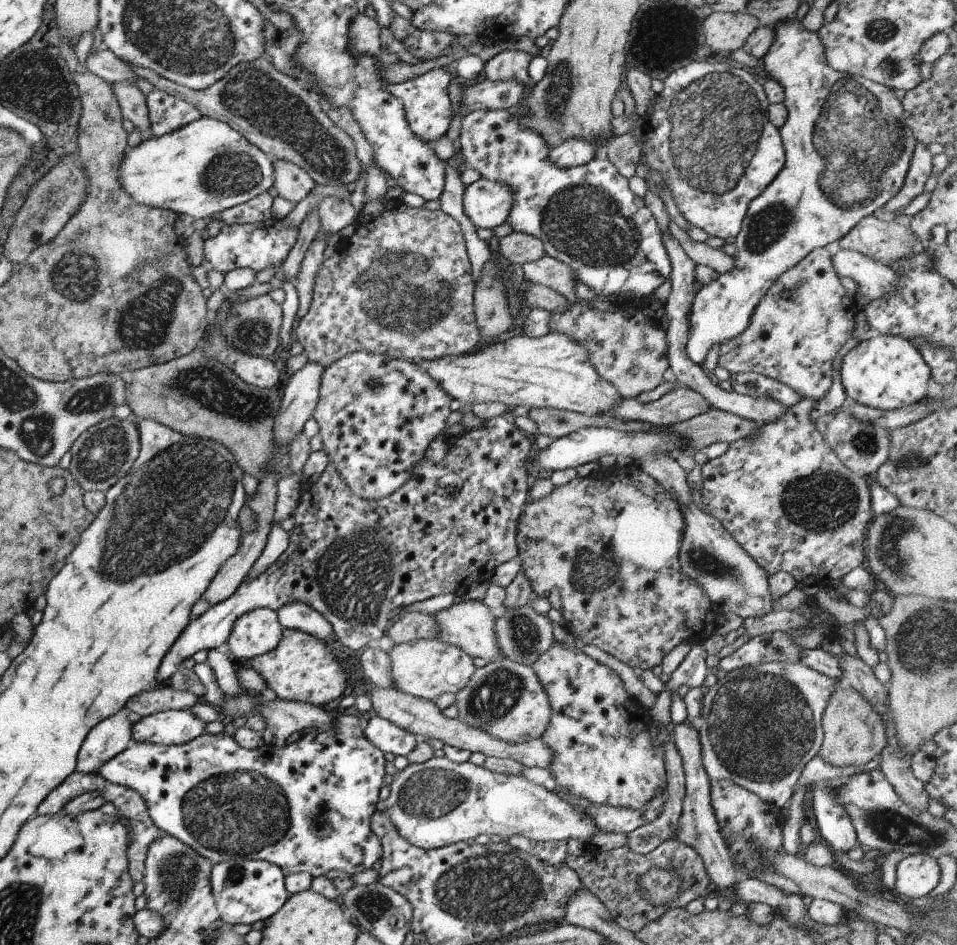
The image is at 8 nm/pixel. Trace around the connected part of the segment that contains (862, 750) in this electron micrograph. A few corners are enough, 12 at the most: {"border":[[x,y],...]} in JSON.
{"border":[[842,678],[818,755],[863,767],[887,745],[881,714]]}

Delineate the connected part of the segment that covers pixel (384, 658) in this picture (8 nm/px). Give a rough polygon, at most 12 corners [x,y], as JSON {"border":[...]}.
{"border":[[361,652],[361,669],[376,686],[394,687],[389,654]]}

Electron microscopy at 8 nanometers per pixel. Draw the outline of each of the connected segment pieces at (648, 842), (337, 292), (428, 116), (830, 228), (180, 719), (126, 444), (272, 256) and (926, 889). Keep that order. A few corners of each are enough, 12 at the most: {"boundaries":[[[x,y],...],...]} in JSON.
{"boundaries":[[[662,744],[667,788],[657,818],[626,833],[626,846],[651,853],[672,839],[685,795],[683,760]],[[368,199],[298,322],[307,362],[482,338],[460,223]],[[433,65],[405,83],[383,84],[402,101],[412,132],[428,144],[453,118],[451,75]],[[774,24],[785,163],[735,267],[697,290],[688,358],[742,334],[770,285],[903,187],[894,89]],[[191,710],[132,725],[138,743],[181,745],[205,734]],[[112,416],[71,446],[68,470],[105,493],[132,468],[136,418]],[[271,220],[225,225],[203,255],[223,276],[284,262],[298,230]],[[916,853],[899,860],[894,889],[922,898],[940,879],[937,859]]]}

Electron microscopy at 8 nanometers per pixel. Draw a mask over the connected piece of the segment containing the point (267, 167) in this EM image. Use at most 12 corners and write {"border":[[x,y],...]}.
{"border":[[201,116],[128,147],[119,183],[196,221],[273,186],[274,160]]}

